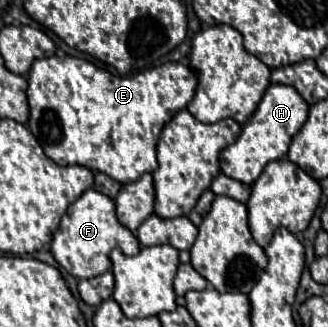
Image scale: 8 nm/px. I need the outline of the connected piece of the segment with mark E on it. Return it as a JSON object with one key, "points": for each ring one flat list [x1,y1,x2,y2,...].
{"points":[[70,55,44,57,32,65,28,75,30,119,26,127,38,139,44,153,58,165,84,165,92,171,102,171,124,185,156,169,156,141,160,131,172,115,182,111,192,101,198,85,196,73,180,63,164,63,132,75,114,75,88,59]]}

